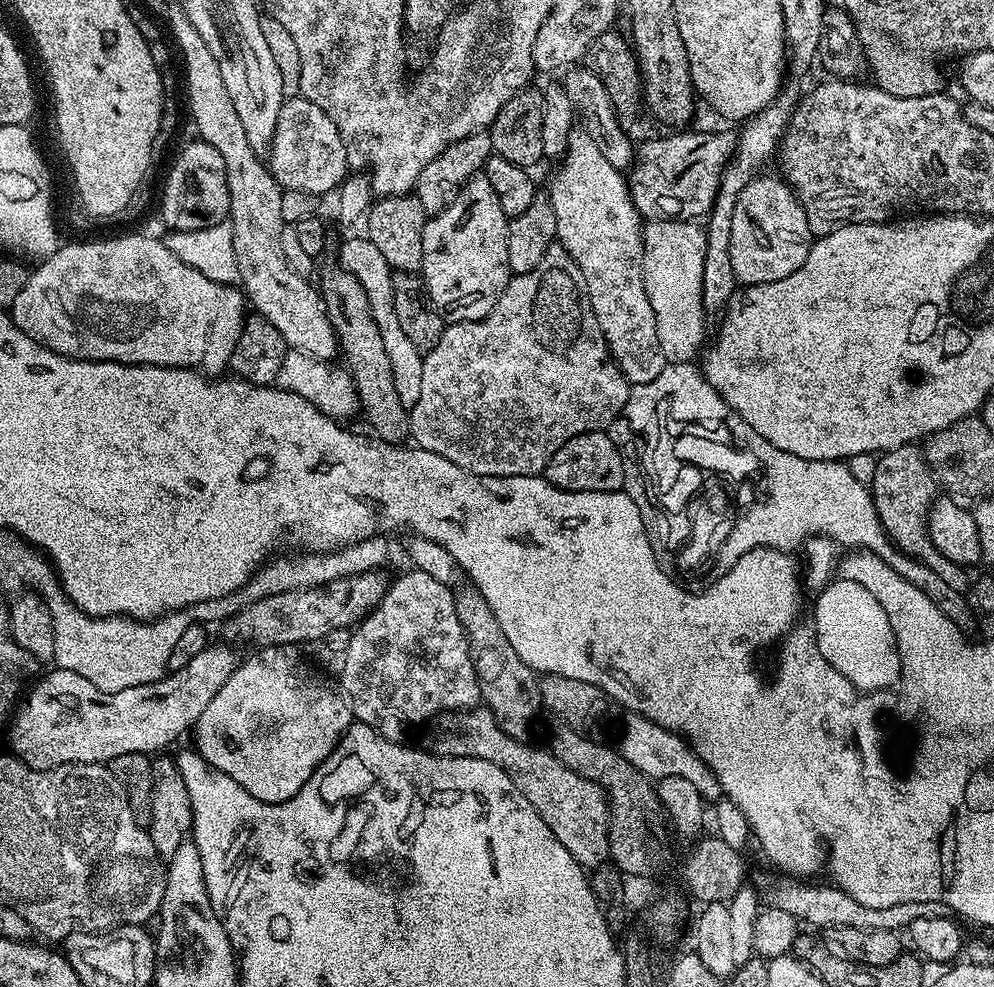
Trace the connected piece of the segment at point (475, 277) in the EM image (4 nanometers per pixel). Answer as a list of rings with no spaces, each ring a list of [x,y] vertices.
[[[477,174],[457,190],[446,207],[429,215],[422,230],[420,272],[427,299],[445,321],[484,320],[502,298],[513,273],[508,269],[506,234],[509,217],[498,203],[490,178]]]

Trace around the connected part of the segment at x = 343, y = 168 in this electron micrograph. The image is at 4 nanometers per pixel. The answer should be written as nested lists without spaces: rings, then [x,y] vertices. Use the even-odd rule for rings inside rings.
[[[301,95],[285,99],[281,106],[266,164],[281,188],[306,190],[318,198],[323,197],[323,192],[335,193],[350,172],[338,126],[317,104]]]

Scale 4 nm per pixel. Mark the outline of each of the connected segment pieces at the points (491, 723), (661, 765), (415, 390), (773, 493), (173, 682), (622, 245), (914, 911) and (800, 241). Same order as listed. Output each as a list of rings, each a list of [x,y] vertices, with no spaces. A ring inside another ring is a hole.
[[[483,706],[465,708],[459,712],[441,712],[431,725],[427,747],[438,756],[482,758],[494,762],[514,782],[514,786],[530,802],[530,806],[550,826],[554,838],[570,850],[570,854],[586,870],[596,869],[609,859],[608,797],[600,785],[580,777],[543,747],[531,748],[531,743],[510,738],[502,726]]]
[[[628,714],[625,717],[624,733],[620,736],[618,749],[621,756],[626,758],[626,761],[630,762],[635,769],[640,770],[652,782],[659,782],[666,778],[686,778],[686,782],[691,782],[696,787],[705,805],[715,805],[716,801],[721,799],[720,784],[706,766],[706,762],[702,762],[702,758],[694,754],[687,740],[677,733],[650,722],[644,716]]]
[[[364,234],[352,236],[349,240],[341,242],[338,264],[345,272],[354,274],[354,278],[358,280],[362,290],[366,292],[370,310],[374,314],[374,322],[378,322],[380,337],[383,345],[386,346],[386,354],[390,358],[390,370],[394,374],[394,390],[398,390],[398,398],[402,402],[402,406],[410,410],[414,406],[414,402],[418,402],[418,393],[422,391],[424,357],[418,350],[418,346],[414,346],[414,342],[410,342],[410,338],[406,338],[402,325],[398,323],[398,314],[394,314],[392,282],[394,270],[386,262],[386,257],[378,251],[378,246],[374,246],[374,242],[370,242],[367,235]]]
[[[777,448],[768,449],[768,471],[760,469],[754,479],[745,479],[739,485],[740,497],[734,500],[740,516],[740,528],[756,528],[760,536],[768,536],[767,548],[792,550],[803,545],[809,536],[826,536],[848,550],[872,552],[885,562],[894,561],[901,576],[911,580],[940,605],[942,614],[958,626],[963,636],[972,638],[978,632],[978,616],[964,592],[954,590],[934,570],[920,561],[903,554],[898,555],[880,525],[880,511],[872,500],[869,485],[851,472],[842,460],[807,460],[794,454],[786,454]],[[748,520],[760,520],[760,524],[748,524]],[[897,556],[897,560],[895,560]],[[975,634],[975,635],[974,635]]]
[[[209,643],[208,647],[202,650],[202,654],[196,655],[188,665],[182,666],[182,670],[168,672],[161,680],[142,686],[130,686],[130,690],[117,692],[103,692],[98,690],[98,686],[94,686],[94,682],[86,682],[82,674],[74,674],[74,670],[53,667],[49,676],[41,675],[31,685],[32,693],[30,688],[11,717],[12,733],[8,736],[9,742],[12,743],[11,755],[26,767],[41,772],[67,764],[108,766],[114,758],[118,758],[118,754],[163,753],[187,728],[188,731],[195,729],[198,718],[202,718],[202,710],[210,706],[210,698],[214,698],[214,694],[222,690],[222,682],[226,682],[226,678],[234,674],[238,656],[232,653],[235,651],[227,643],[219,643]]]
[[[583,130],[573,131],[568,148],[559,161],[560,169],[552,176],[546,195],[554,206],[556,238],[559,244],[578,262],[582,278],[586,282],[588,301],[598,318],[598,326],[606,338],[606,346],[612,359],[622,370],[629,385],[653,382],[666,369],[662,346],[658,346],[658,326],[654,322],[654,310],[644,289],[644,230],[642,217],[637,212],[632,195],[628,193],[625,173],[606,162],[602,150]]]
[[[767,870],[768,872],[760,872],[756,876],[756,888],[760,891],[760,896],[765,901],[763,902],[769,908],[777,908],[778,910],[786,910],[787,913],[792,914],[794,918],[799,920],[801,925],[813,924],[814,927],[820,928],[819,930],[827,930],[829,928],[841,928],[842,926],[854,926],[854,930],[890,930],[891,932],[900,932],[901,930],[907,930],[910,926],[910,922],[915,922],[918,918],[946,918],[952,916],[953,911],[950,906],[946,906],[942,902],[898,902],[898,906],[886,906],[885,908],[875,908],[874,906],[862,906],[862,902],[856,901],[854,898],[850,898],[850,894],[846,894],[840,888],[828,884],[812,884],[816,882],[809,882],[804,878],[797,878],[795,876],[789,876],[787,874],[777,874],[775,871]]]
[[[757,175],[755,180],[738,194],[738,202],[734,206],[734,219],[730,230],[730,266],[734,266],[734,274],[741,285],[761,284],[762,282],[778,282],[778,278],[790,278],[794,270],[806,262],[806,254],[810,254],[814,243],[810,217],[800,204],[800,199],[789,186],[788,181],[776,176]]]

